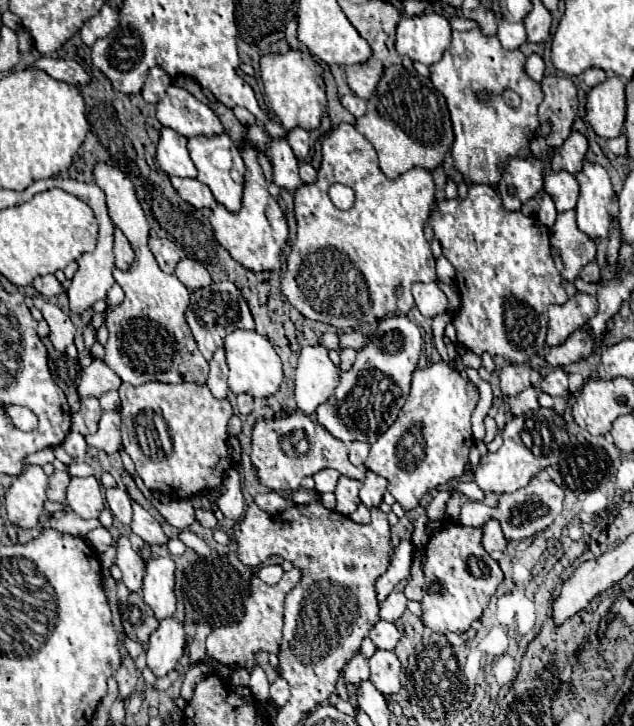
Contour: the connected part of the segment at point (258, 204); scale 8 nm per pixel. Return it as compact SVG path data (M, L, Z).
M249 127L247 131L247 141L249 147L245 147L243 153L243 161L247 165L247 173L245 173L245 193L243 193L243 207L239 213L231 213L225 211L225 207L217 205L211 213L211 225L213 225L213 233L215 239L231 253L231 257L241 263L245 269L249 271L279 271L281 269L281 253L287 245L289 239L289 227L287 227L287 219L279 207L279 203L275 201L275 197L267 191L267 181L263 177L263 171L257 163L257 151L265 149L267 143L267 133L263 131L263 127Z

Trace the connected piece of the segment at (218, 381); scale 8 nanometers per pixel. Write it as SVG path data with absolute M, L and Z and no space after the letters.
M217 349L213 359L209 361L211 371L209 371L209 379L207 379L207 387L211 389L213 397L217 399L225 399L227 397L227 363L225 363L225 351Z

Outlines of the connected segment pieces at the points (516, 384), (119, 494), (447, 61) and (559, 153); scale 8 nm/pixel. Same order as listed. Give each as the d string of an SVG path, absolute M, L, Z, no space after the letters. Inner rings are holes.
M507 361L503 369L499 371L499 379L501 379L501 393L507 397L513 397L513 395L519 395L527 387L539 385L541 375L529 365L515 365Z
M115 487L115 489L107 489L107 503L111 513L123 523L123 525L131 525L133 519L133 511L131 511L131 499L127 495L125 489Z
M469 29L469 31L453 31L451 45L445 49L443 59L435 65L429 65L431 71L431 81L437 91L443 93L451 121L453 121L453 131L455 131L455 143L453 143L453 161L455 169L469 181L469 183L483 183L489 187L497 187L501 181L503 171L507 169L507 163L511 157L525 159L529 155L529 143L535 137L535 131L539 127L539 115L537 107L543 101L543 89L539 81L533 81L527 71L525 71L525 55L515 49L507 51L501 47L497 37L485 37L481 35L479 29ZM513 89L521 97L521 105L517 109L509 107L503 101L503 91ZM479 93L485 93L485 99L479 99Z
M571 131L563 147L555 151L551 161L551 171L569 171L575 175L583 167L587 149L589 149L589 143L585 135L581 135L579 131Z

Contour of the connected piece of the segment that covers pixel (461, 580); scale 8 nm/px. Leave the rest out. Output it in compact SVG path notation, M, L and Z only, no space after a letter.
M447 521L439 531L435 531L425 545L423 573L425 573L425 597L421 601L423 607L423 623L437 633L465 633L473 621L477 621L489 599L495 595L499 583L503 581L503 571L497 561L489 557L489 553L481 545L483 529L465 527L455 521Z

